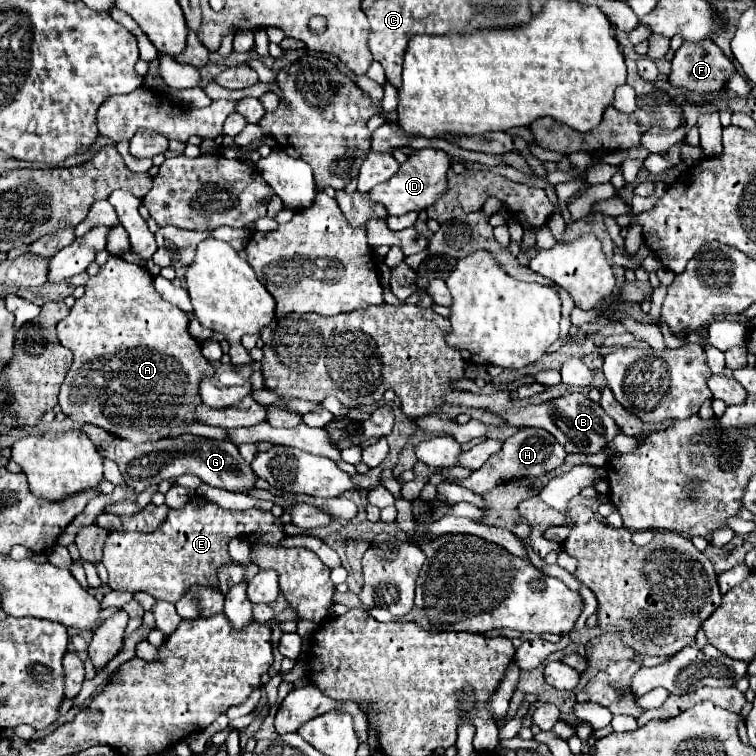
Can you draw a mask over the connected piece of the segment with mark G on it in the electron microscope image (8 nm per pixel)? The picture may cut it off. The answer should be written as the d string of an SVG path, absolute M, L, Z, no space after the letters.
M183 434L177 438L167 438L159 442L143 442L143 444L133 444L129 440L113 440L109 444L99 444L97 450L117 462L125 482L139 494L145 488L159 484L163 480L171 480L183 474L193 474L199 476L205 484L231 490L231 492L245 492L255 486L255 472L251 466L241 458L239 450L235 444L227 440L211 440L203 436L193 436L193 434Z

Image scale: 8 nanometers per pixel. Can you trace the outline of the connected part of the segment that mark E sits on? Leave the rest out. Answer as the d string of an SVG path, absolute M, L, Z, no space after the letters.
M197 494L191 496L183 508L169 510L165 522L149 534L109 532L107 546L103 550L103 566L109 572L109 588L127 590L131 594L147 592L157 600L173 604L183 598L193 584L219 588L219 568L235 564L227 552L227 544L237 536L245 536L251 542L251 562L255 562L261 570L273 568L279 574L279 588L301 620L319 624L327 618L335 584L329 578L331 570L317 558L315 552L307 548L283 548L279 542L287 534L275 524L275 516L271 512L259 508L243 512L223 510L215 502Z

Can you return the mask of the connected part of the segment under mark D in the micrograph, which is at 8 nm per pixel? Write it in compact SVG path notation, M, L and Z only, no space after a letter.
M417 150L409 156L405 164L397 170L395 176L391 176L387 182L381 182L369 192L371 204L383 204L387 212L393 216L407 214L411 210L419 212L429 208L433 202L441 198L441 194L447 190L447 168L449 168L449 156L443 150Z

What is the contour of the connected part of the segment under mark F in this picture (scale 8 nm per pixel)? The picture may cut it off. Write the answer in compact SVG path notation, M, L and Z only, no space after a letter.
M683 44L671 60L669 84L695 94L715 94L735 72L733 62L713 44Z

